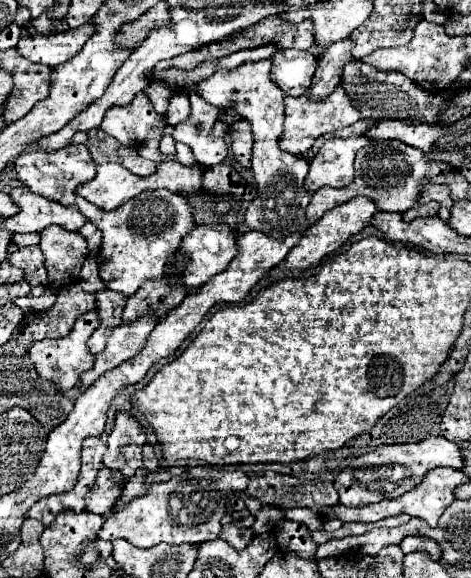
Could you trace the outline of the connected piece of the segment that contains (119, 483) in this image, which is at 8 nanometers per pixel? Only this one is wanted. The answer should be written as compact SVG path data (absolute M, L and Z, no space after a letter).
M101 467L101 471L95 479L95 485L87 497L87 511L97 513L97 515L109 513L115 507L117 499L121 497L123 485L125 485L125 479L123 479L121 471Z

